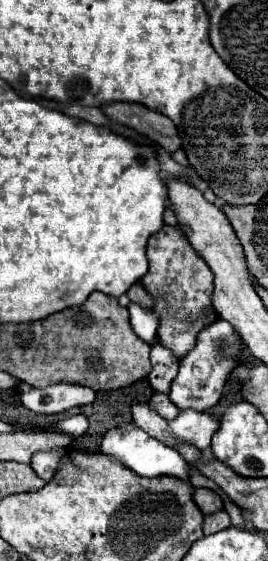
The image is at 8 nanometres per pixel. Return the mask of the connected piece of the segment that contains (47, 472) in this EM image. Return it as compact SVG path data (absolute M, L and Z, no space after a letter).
M65 449L39 451L39 453L33 455L33 459L31 459L31 467L33 467L33 471L35 471L41 479L49 481L49 479L55 475L55 471L57 471L59 461L61 461L63 455L65 455Z

